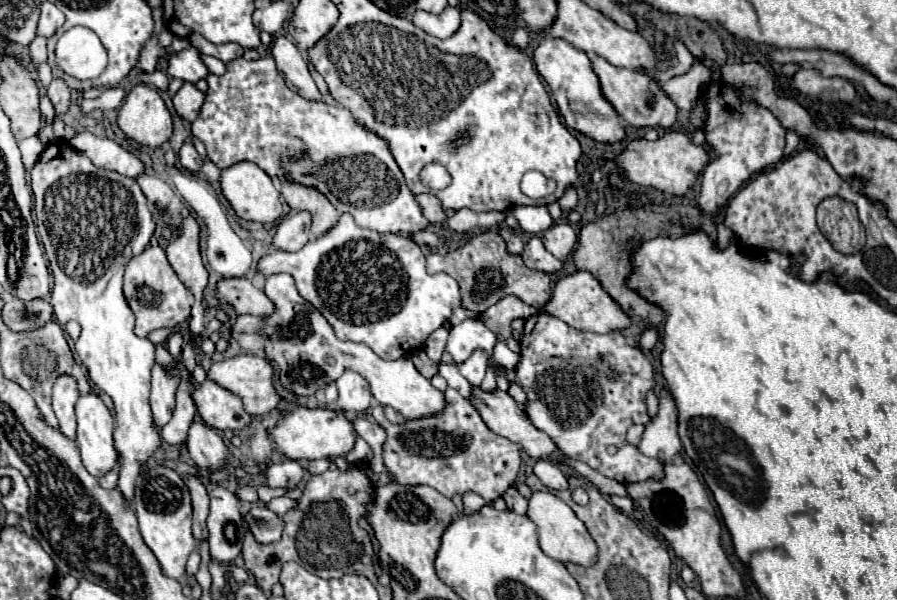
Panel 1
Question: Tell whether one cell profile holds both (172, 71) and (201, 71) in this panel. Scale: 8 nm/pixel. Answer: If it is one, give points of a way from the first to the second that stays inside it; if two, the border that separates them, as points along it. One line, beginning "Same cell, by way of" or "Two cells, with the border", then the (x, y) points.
Same cell, by way of (194, 63)

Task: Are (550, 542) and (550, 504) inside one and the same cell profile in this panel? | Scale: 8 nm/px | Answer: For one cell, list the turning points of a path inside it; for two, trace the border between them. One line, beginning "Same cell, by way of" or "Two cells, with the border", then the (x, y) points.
Same cell, by way of (547, 539)

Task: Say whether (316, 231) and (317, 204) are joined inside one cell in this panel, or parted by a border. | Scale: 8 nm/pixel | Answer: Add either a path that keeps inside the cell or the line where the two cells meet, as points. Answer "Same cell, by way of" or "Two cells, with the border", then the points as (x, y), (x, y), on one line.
Same cell, by way of (319, 217)

